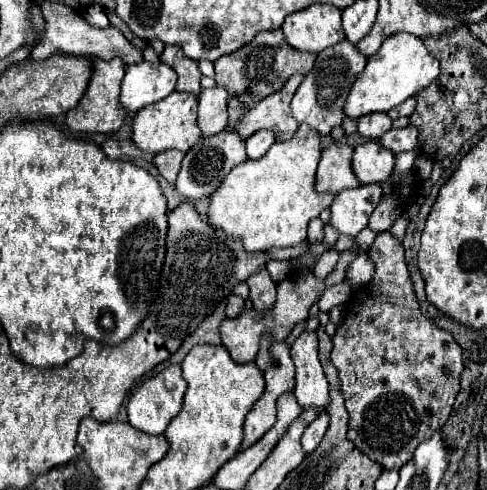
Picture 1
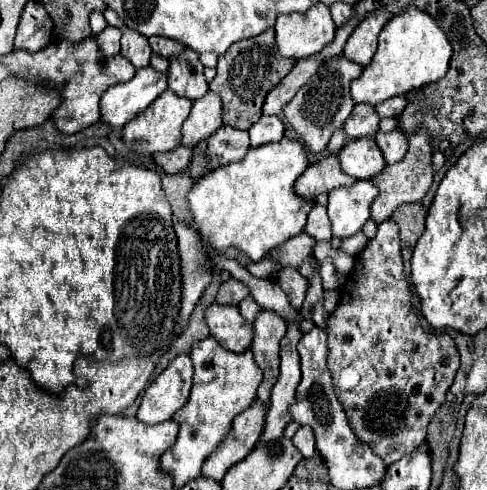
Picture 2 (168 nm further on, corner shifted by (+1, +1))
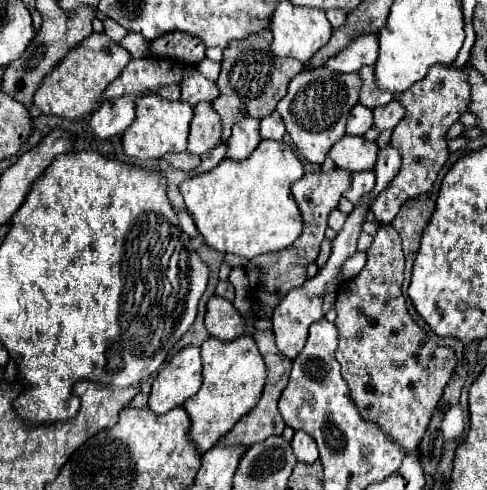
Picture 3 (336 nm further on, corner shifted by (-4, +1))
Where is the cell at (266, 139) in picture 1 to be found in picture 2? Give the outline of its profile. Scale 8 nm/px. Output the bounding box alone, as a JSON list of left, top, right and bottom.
[250,116,284,146]

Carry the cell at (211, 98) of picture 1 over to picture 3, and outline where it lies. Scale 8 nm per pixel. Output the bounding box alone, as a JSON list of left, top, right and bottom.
[187,102,221,154]

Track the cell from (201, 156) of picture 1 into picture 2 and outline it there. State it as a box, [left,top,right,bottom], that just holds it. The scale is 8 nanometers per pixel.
[188,126,250,180]

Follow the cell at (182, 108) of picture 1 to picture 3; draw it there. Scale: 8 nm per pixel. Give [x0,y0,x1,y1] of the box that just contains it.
[123,94,193,160]

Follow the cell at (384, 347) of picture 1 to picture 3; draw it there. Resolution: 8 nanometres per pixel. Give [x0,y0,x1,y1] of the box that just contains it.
[335,224,457,454]

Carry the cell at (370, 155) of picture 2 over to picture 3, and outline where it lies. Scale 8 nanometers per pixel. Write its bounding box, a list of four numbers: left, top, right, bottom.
[329,136,379,172]

